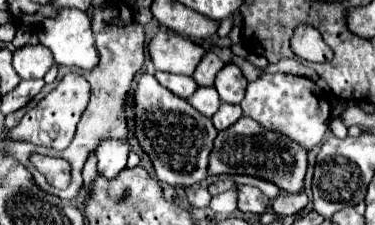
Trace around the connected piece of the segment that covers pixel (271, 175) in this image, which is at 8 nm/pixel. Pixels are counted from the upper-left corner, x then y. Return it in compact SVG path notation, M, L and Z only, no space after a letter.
M240 117L230 129L220 131L210 153L210 175L252 175L274 183L286 193L300 193L308 167L308 151L282 133L270 131L250 117Z

